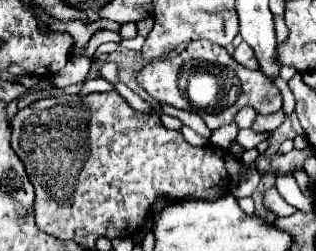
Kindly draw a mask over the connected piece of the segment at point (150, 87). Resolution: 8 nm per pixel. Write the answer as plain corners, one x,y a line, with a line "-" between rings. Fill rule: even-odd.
210,41
188,43
186,49
176,55
146,63
146,67
142,67
138,73
138,85
156,101
198,113
210,131
232,123
234,115
244,105
254,107
260,115
270,115
282,109
282,93
276,85
266,83
260,71
252,71
234,63
224,47

